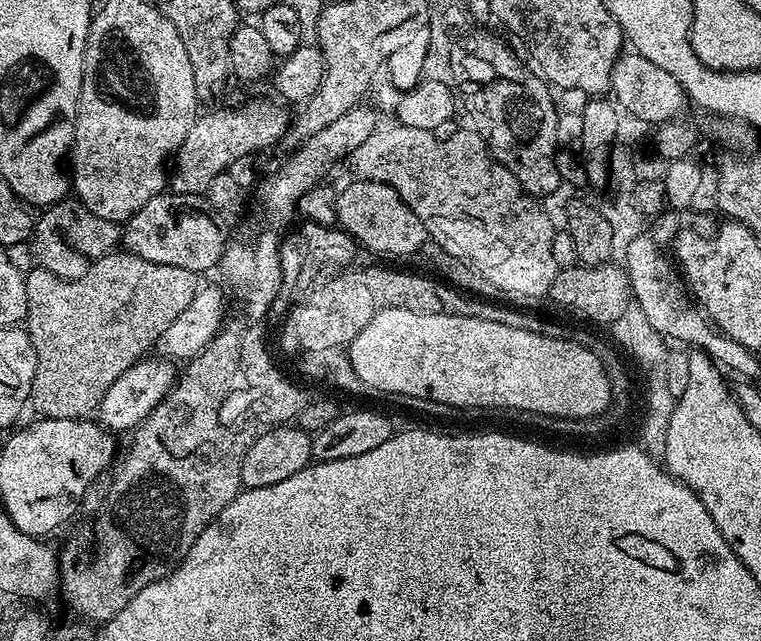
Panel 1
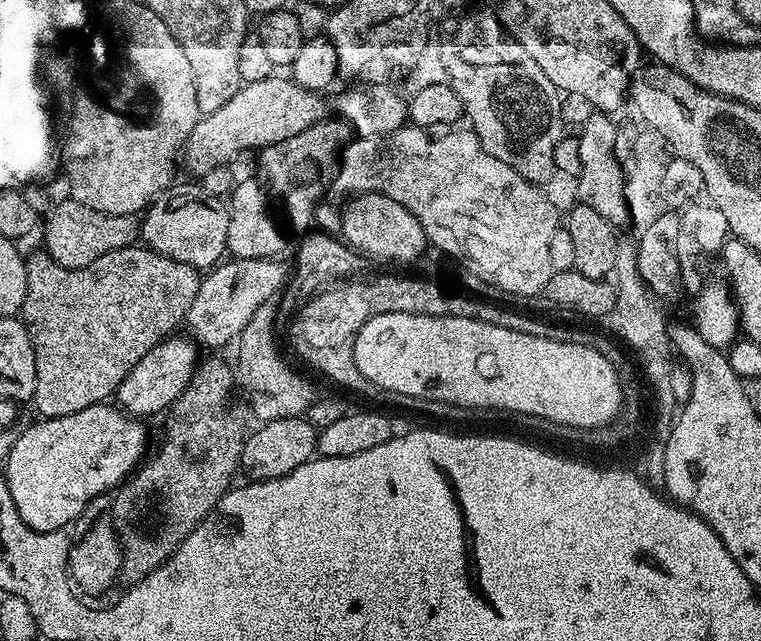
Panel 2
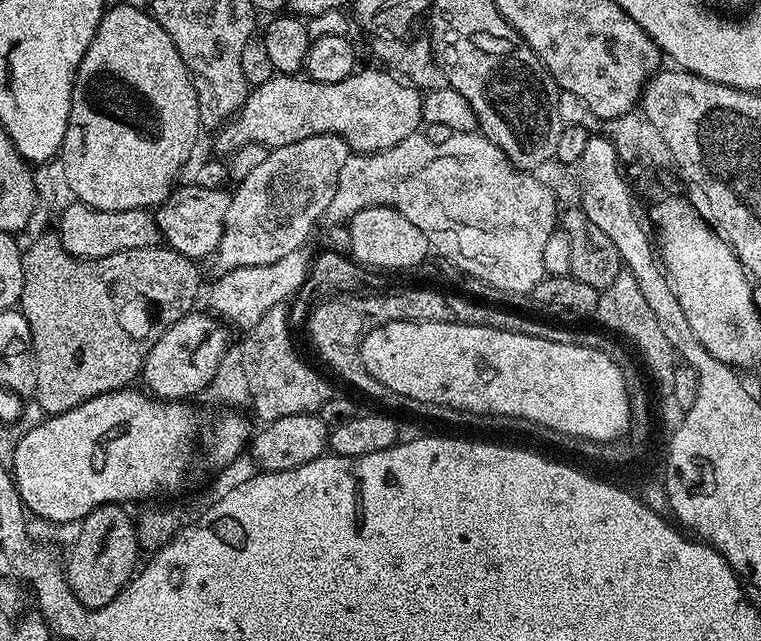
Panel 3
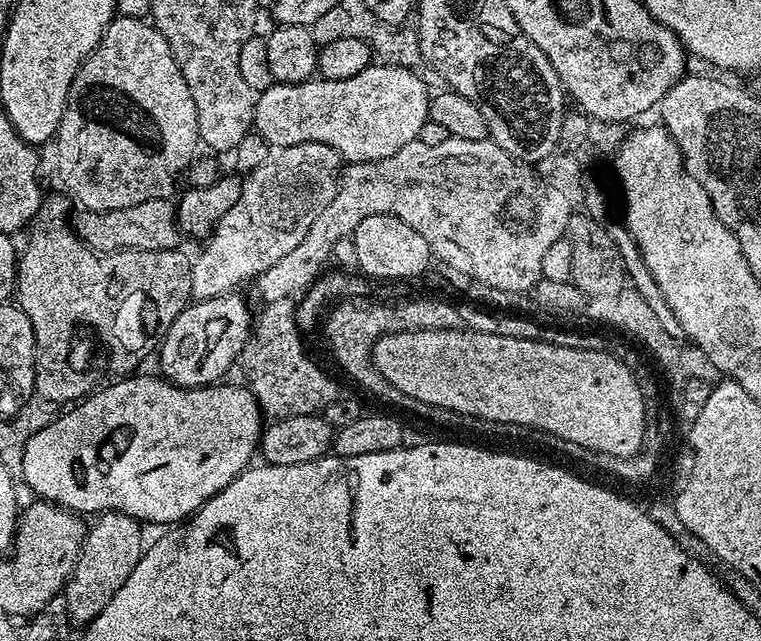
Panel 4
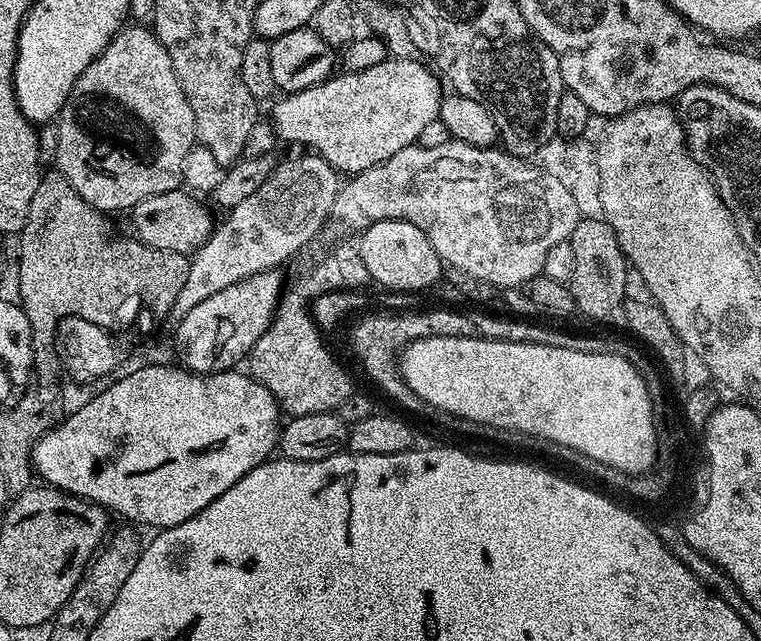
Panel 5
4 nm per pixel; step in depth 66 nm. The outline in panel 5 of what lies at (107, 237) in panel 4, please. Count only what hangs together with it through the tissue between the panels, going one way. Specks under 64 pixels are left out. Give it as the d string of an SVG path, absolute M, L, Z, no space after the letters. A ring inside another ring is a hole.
M177 190L154 194L150 198L138 202L130 210L130 216L132 216L131 235L135 239L141 240L146 246L158 250L170 250L183 256L197 252L212 235L214 227L213 209L211 207L208 209L200 200L203 199L197 198L187 191Z

